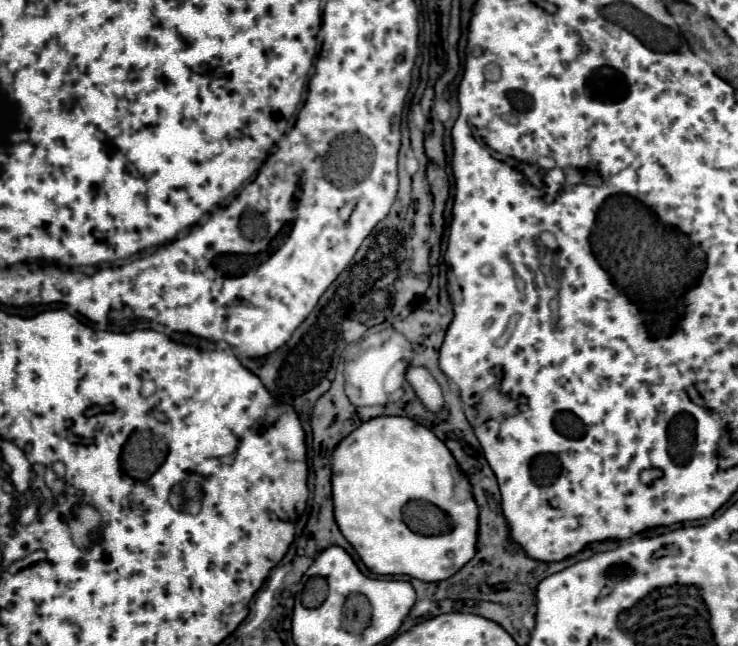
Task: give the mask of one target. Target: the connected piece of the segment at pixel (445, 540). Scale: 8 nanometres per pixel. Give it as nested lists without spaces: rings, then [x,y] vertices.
[[[376,417],[366,423],[362,423],[354,433],[350,433],[334,451],[332,455],[332,499],[334,499],[334,517],[342,531],[342,535],[348,539],[348,543],[356,549],[364,565],[376,573],[376,575],[408,575],[426,583],[438,583],[444,579],[450,579],[464,563],[476,555],[476,531],[478,531],[478,507],[472,499],[472,487],[468,483],[468,477],[460,471],[456,459],[448,451],[448,447],[424,425],[418,425],[416,421],[408,417]]]

